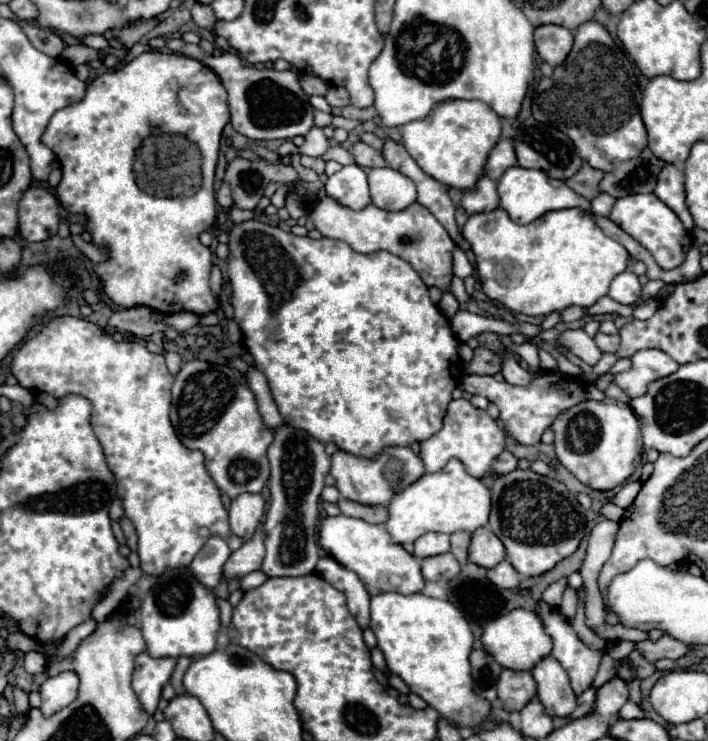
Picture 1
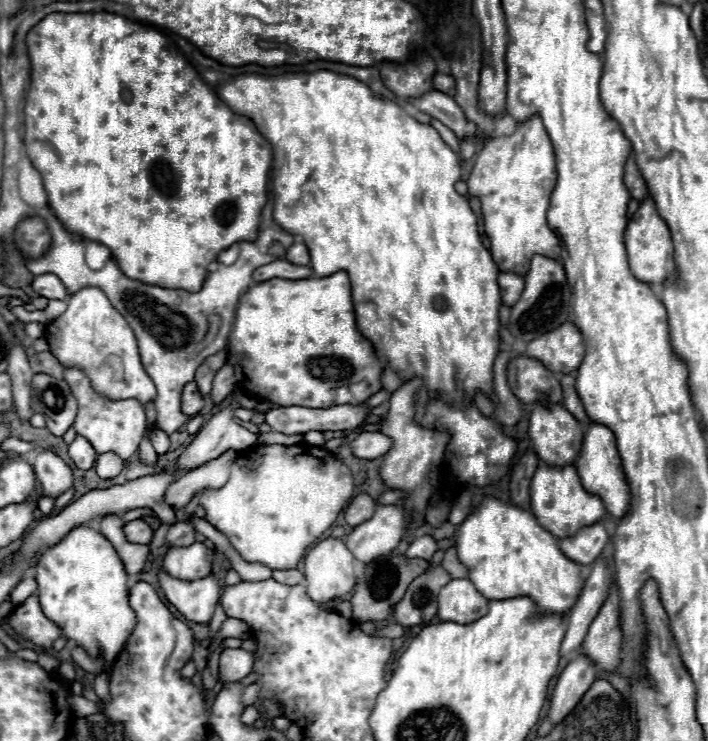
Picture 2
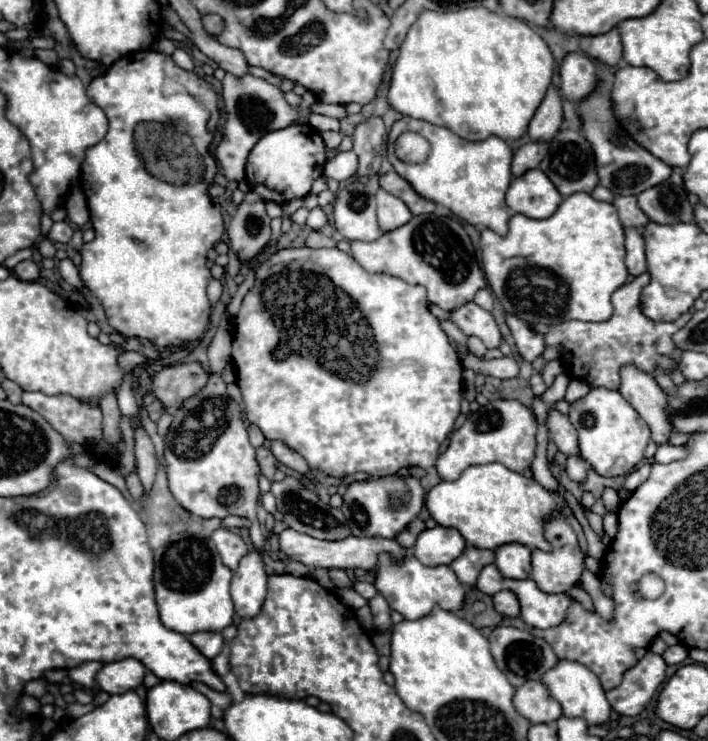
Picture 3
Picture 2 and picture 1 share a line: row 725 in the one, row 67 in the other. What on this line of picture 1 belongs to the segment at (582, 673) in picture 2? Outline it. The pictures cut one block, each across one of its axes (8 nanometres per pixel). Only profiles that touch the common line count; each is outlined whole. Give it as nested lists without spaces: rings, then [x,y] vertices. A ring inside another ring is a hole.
[[[538,26],[534,32],[534,42],[536,42],[536,52],[538,56],[548,62],[552,68],[560,66],[568,52],[572,50],[574,36],[562,26]]]

